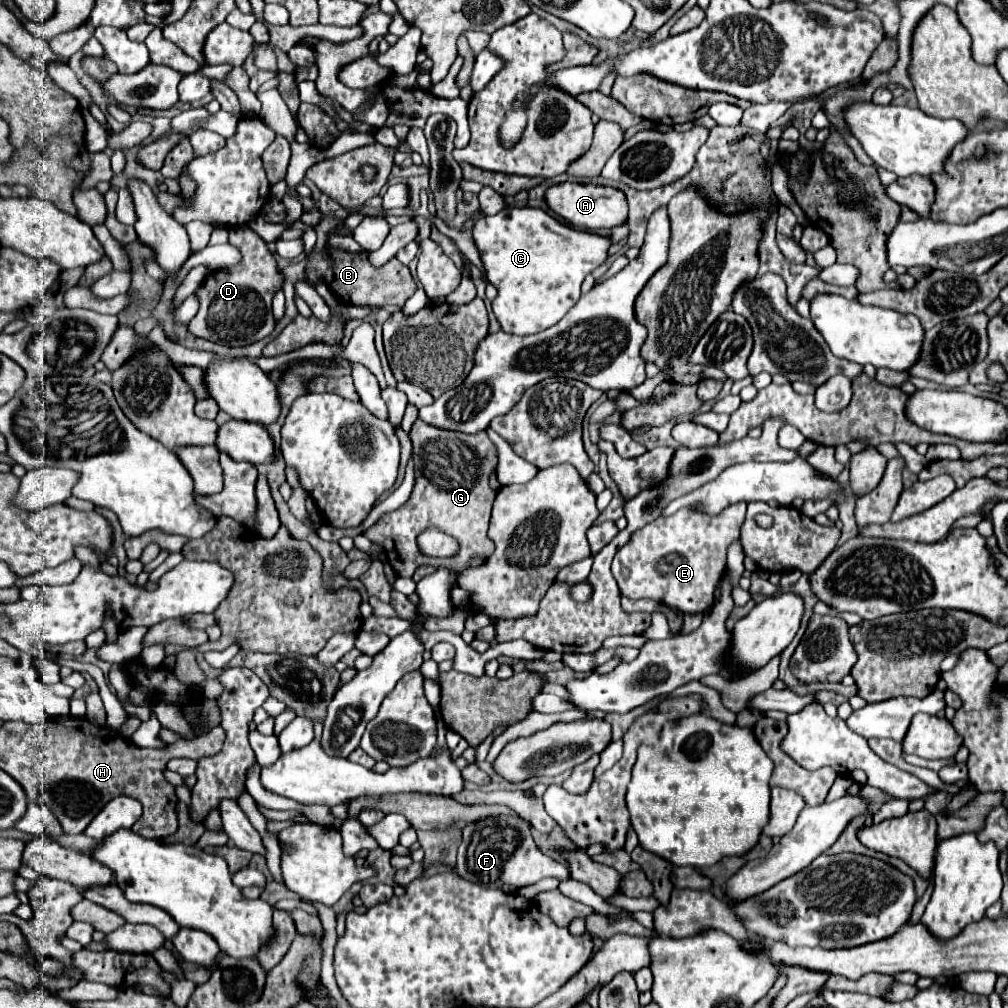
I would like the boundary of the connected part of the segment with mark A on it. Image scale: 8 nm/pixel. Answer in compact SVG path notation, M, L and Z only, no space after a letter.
M559 183L559 185L553 185L545 193L545 201L557 215L561 215L573 227L587 229L587 231L613 229L615 225L621 225L627 219L627 211L629 211L625 193L621 189L605 187L605 185L591 185L591 183Z

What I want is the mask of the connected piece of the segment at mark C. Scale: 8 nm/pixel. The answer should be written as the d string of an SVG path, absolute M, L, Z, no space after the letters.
M505 207L501 209L497 215L491 215L491 217L483 217L475 223L473 227L473 239L477 239L477 249L479 249L479 255L481 255L481 261L483 261L483 267L485 267L485 273L487 273L487 279L489 283L493 283L497 287L497 299L493 301L493 313L497 317L497 321L501 323L503 331L507 333L517 333L517 335L531 335L531 333L539 333L551 325L555 325L559 319L563 319L563 315L577 303L579 299L579 287L583 283L583 279L593 273L599 265L605 263L607 255L609 255L609 247L611 247L611 235L609 237L603 237L603 235L597 235L597 233L587 233L587 231L577 231L573 227L567 227L563 223L559 223L555 217L551 217L549 213L545 213L543 209L537 209L537 207Z

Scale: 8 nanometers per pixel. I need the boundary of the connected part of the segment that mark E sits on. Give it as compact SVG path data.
M731 505L723 517L707 517L693 509L681 509L637 529L631 541L613 559L613 577L621 595L629 599L653 599L683 613L705 613L713 605L713 591L725 571L727 547L739 539L739 525L747 505Z

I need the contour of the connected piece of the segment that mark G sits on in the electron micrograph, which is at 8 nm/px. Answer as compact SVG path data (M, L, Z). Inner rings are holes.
M415 421L409 433L415 449L415 487L405 505L397 511L385 513L363 535L387 551L387 561L397 577L411 577L419 565L445 567L451 571L463 571L475 557L491 557L493 545L487 537L489 517L495 501L495 493L489 487L489 477L497 467L497 449L485 431L467 435L459 431L445 431L423 421ZM427 527L437 527L459 539L461 551L451 559L427 557L417 547L417 535ZM397 557L401 561L397 561Z

